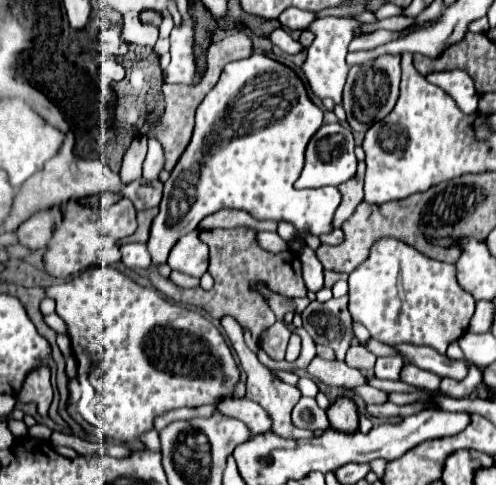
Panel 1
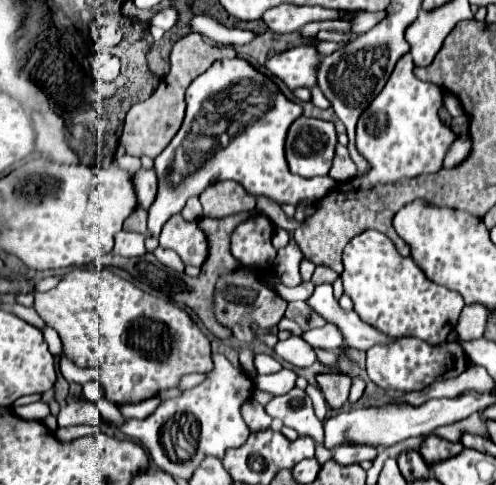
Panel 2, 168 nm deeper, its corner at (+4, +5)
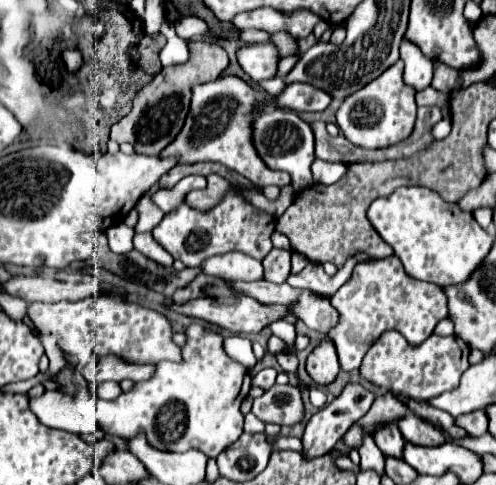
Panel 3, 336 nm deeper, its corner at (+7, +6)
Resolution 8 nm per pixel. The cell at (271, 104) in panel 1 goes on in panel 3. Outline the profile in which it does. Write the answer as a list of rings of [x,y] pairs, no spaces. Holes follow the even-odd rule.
[[[219,76],[217,80],[209,82],[209,84],[201,84],[193,88],[193,100],[191,100],[191,110],[187,114],[185,126],[179,132],[179,136],[161,152],[161,156],[175,156],[179,162],[227,162],[227,168],[239,172],[241,176],[249,178],[253,184],[265,188],[269,184],[275,186],[285,186],[291,182],[287,172],[279,172],[279,170],[269,170],[263,160],[257,156],[255,148],[253,148],[253,140],[251,140],[251,120],[257,114],[251,114],[251,106],[257,102],[257,94],[251,86],[247,86],[241,78],[237,76]]]

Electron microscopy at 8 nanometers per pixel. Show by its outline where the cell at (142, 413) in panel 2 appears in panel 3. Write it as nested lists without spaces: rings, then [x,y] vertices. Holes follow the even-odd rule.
[[[101,382],[101,384],[91,384],[91,392],[95,398],[115,400],[121,394],[121,388],[117,382]]]

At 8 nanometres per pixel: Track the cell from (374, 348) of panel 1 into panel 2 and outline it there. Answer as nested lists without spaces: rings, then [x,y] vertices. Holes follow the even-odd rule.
[[[328,323],[320,329],[312,329],[302,333],[302,339],[308,341],[312,347],[320,347],[320,349],[332,349],[332,347],[342,347],[344,345],[344,335],[338,329],[338,325]]]

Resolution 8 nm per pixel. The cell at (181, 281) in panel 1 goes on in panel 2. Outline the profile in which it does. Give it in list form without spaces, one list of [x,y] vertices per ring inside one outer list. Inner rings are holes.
[[[158,247],[156,251],[154,251],[154,255],[156,255],[156,259],[160,261],[160,263],[164,263],[164,265],[168,265],[170,269],[176,269],[176,271],[184,271],[184,263],[180,261],[180,257],[174,253],[174,251],[170,251],[170,249],[162,249],[162,247]]]

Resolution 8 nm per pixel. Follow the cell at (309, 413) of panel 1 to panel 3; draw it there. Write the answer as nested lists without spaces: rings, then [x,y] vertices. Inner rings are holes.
[[[275,384],[273,388],[267,388],[263,396],[253,400],[251,412],[261,420],[261,422],[273,422],[279,426],[293,426],[303,422],[303,402],[299,388],[293,384],[279,386]]]

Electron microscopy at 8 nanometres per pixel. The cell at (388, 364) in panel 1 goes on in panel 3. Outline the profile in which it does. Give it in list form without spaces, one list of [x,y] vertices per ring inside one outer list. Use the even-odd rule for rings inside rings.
[[[389,330],[383,332],[381,338],[377,338],[375,344],[365,354],[361,374],[363,378],[377,384],[383,392],[397,392],[403,396],[411,396],[415,400],[431,400],[459,386],[461,374],[469,368],[467,356],[469,346],[455,334],[451,336],[431,334],[423,344],[411,346],[399,332]]]

